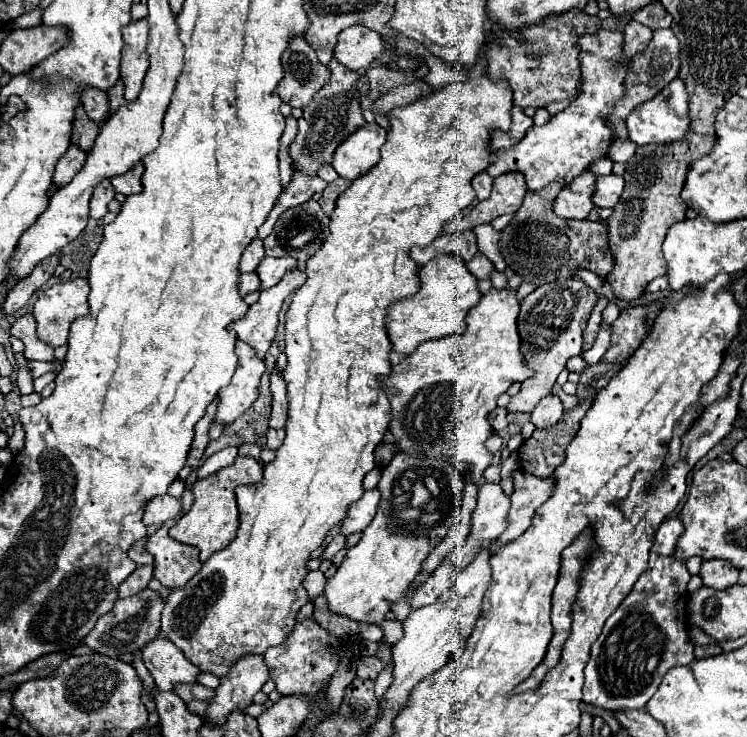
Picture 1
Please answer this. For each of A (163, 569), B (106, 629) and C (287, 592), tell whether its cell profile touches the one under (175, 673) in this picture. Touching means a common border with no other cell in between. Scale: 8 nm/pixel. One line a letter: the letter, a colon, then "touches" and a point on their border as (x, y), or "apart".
A: apart
B: touches (149, 641)
C: touches (181, 651)

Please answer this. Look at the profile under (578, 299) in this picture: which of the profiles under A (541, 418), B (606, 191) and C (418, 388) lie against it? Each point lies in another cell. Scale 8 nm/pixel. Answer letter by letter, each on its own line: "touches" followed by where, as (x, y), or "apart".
A: touches (540, 401)
B: apart
C: touches (520, 345)

